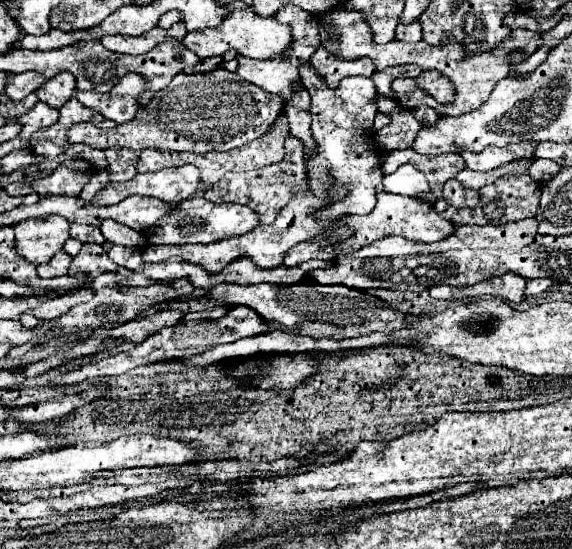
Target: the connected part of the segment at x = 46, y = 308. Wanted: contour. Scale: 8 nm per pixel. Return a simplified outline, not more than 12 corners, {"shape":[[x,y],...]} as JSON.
{"shape":[[91,289],[47,299],[33,313],[41,321],[57,319],[73,305],[89,301]]}

